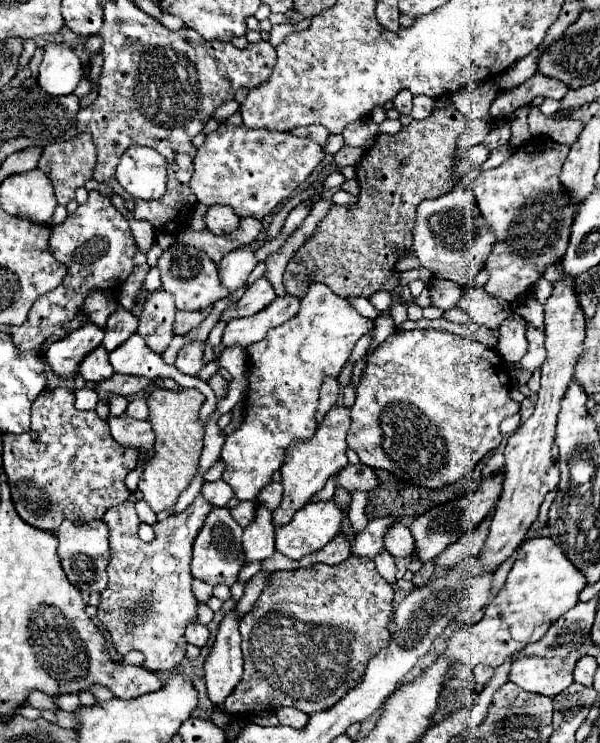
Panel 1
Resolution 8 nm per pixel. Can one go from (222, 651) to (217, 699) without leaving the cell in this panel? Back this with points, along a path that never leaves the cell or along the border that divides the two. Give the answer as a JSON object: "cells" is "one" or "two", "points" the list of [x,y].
{"cells":"one","points":[[218,676]]}

